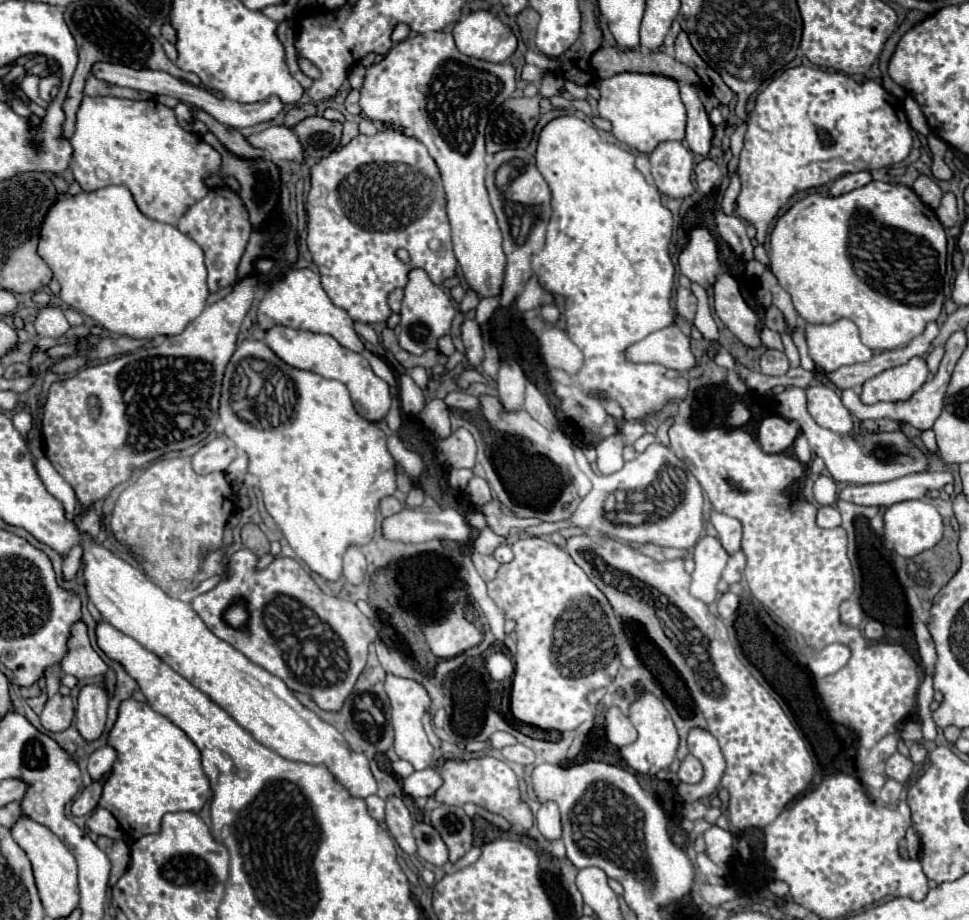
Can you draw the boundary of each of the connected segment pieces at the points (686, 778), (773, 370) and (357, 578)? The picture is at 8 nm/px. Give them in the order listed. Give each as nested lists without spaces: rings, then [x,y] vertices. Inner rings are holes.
[[[687,755],[685,761],[681,763],[677,775],[679,775],[679,779],[683,783],[699,783],[701,777],[703,777],[703,767],[701,767],[701,763],[693,755]]]
[[[767,349],[761,357],[761,373],[763,375],[785,375],[789,369],[789,361],[783,351]]]
[[[349,547],[343,557],[343,575],[351,585],[363,583],[367,575],[367,563],[359,547]]]

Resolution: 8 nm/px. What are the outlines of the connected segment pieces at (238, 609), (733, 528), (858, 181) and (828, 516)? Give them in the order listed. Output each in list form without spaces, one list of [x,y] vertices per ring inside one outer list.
[[[243,599],[233,601],[233,605],[229,605],[223,613],[223,619],[229,627],[233,629],[243,629],[249,621],[249,611],[247,611],[247,603]]]
[[[717,511],[711,513],[711,523],[719,533],[719,541],[721,541],[723,549],[729,555],[739,551],[739,547],[741,547],[741,523],[737,519],[727,517],[723,513],[717,513]]]
[[[859,171],[859,173],[849,173],[839,177],[831,189],[829,189],[829,197],[839,197],[841,193],[849,193],[853,189],[859,189],[863,185],[867,185],[871,181],[871,175],[867,171]]]
[[[837,502],[835,505],[819,507],[819,513],[817,513],[817,525],[819,525],[819,527],[825,527],[825,529],[842,527],[842,517],[840,511],[837,511]]]

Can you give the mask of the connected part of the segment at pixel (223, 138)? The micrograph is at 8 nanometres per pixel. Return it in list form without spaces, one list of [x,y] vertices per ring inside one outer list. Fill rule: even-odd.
[[[197,111],[195,119],[203,121],[207,125],[207,129],[225,145],[225,149],[229,149],[233,155],[237,157],[263,157],[261,149],[255,149],[247,143],[247,139],[233,127],[221,125],[217,119],[213,119],[211,115],[207,115],[205,111]]]

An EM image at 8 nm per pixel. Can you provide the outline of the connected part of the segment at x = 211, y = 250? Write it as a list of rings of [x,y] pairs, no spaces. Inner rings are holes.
[[[225,187],[209,189],[209,195],[205,195],[201,201],[197,201],[179,219],[177,229],[201,245],[201,249],[205,253],[205,265],[209,271],[207,283],[209,283],[211,293],[215,293],[223,287],[229,287],[231,283],[237,281],[237,265],[245,253],[251,225],[249,225],[249,213],[245,213],[245,205],[241,205],[241,197],[237,197],[235,191],[225,189]]]

